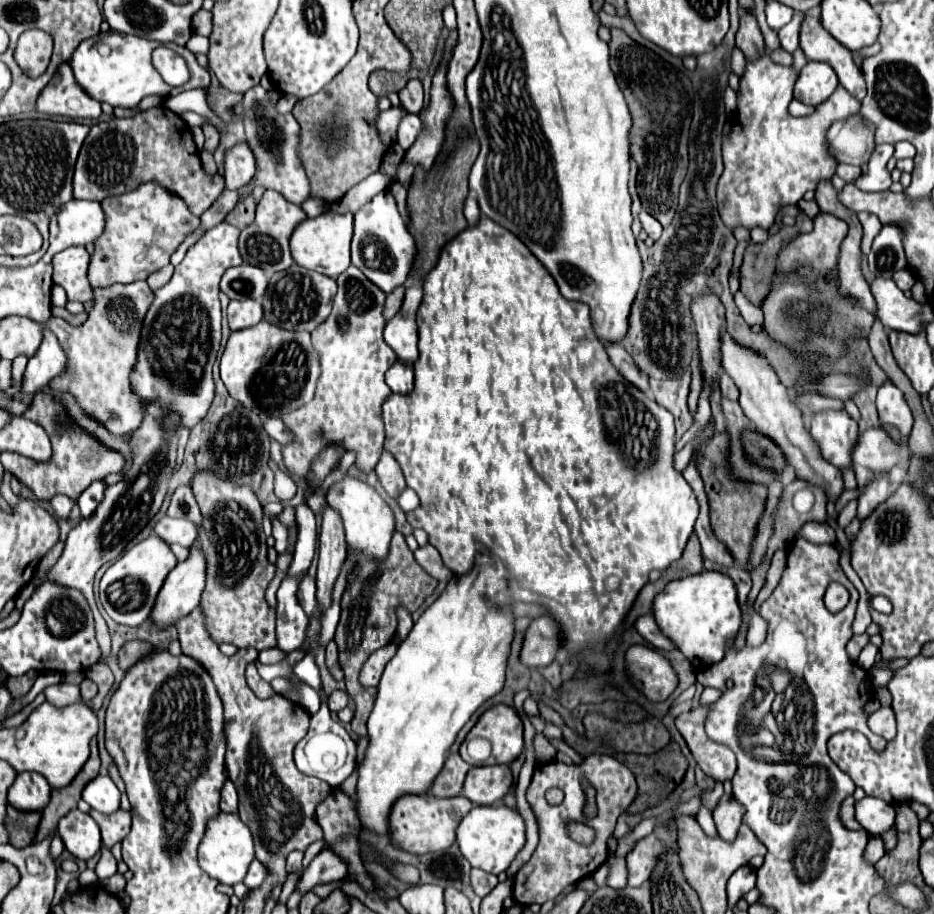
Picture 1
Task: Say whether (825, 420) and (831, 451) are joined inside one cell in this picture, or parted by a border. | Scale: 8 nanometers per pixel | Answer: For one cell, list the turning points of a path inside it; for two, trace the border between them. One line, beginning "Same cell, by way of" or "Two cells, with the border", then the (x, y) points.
Same cell, by way of (831, 433)

